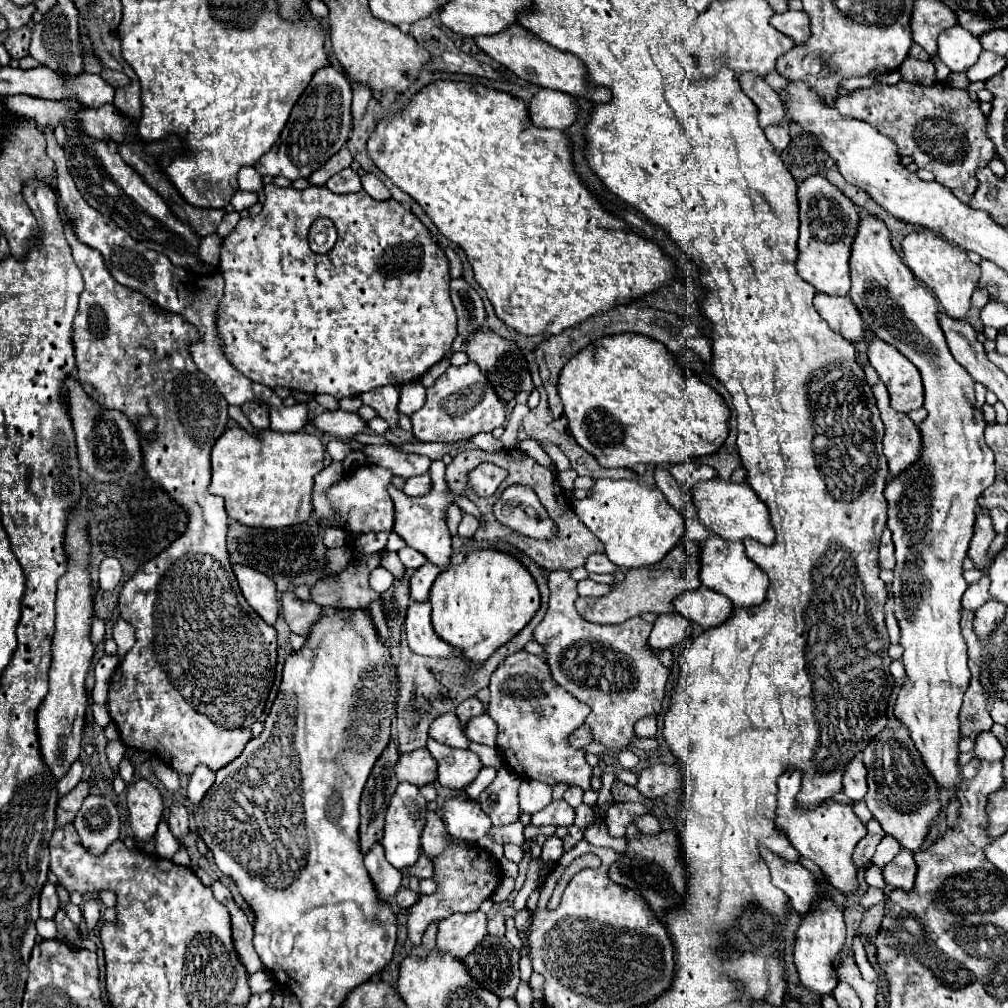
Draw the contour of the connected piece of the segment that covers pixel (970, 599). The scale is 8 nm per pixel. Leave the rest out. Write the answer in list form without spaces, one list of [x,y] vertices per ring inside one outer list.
[[[984,575],[980,581],[968,585],[964,597],[962,597],[962,605],[970,611],[976,611],[982,603],[986,603],[986,599],[990,597],[988,595],[988,585],[990,585],[990,579]]]

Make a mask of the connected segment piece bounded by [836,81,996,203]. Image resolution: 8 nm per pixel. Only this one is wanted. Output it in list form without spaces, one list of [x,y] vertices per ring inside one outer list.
[[[900,81],[892,87],[878,83],[874,87],[856,89],[856,91],[848,93],[846,97],[838,97],[836,109],[846,117],[854,117],[858,121],[870,123],[882,135],[890,137],[898,147],[898,155],[910,155],[914,159],[914,163],[918,165],[918,169],[932,171],[936,181],[940,185],[948,187],[962,203],[968,203],[978,187],[976,171],[980,167],[986,167],[988,161],[996,155],[994,143],[990,141],[990,137],[986,133],[986,115],[980,111],[980,101],[972,101],[966,89],[956,89],[956,87],[950,87],[940,81],[934,85]]]

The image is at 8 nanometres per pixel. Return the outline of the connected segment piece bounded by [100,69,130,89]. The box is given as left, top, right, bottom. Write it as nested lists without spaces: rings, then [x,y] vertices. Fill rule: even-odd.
[[[102,69],[100,75],[102,75],[114,89],[124,87],[124,85],[128,85],[128,81],[130,81],[124,73],[120,73],[120,71],[112,71],[112,69]]]

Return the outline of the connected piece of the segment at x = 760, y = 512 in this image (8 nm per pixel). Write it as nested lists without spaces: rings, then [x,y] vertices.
[[[710,479],[706,483],[698,483],[698,487],[692,489],[682,487],[682,489],[692,495],[698,519],[708,531],[732,541],[742,541],[744,537],[752,537],[764,545],[774,541],[774,529],[770,525],[768,507],[758,499],[758,495],[748,487],[748,483]]]

